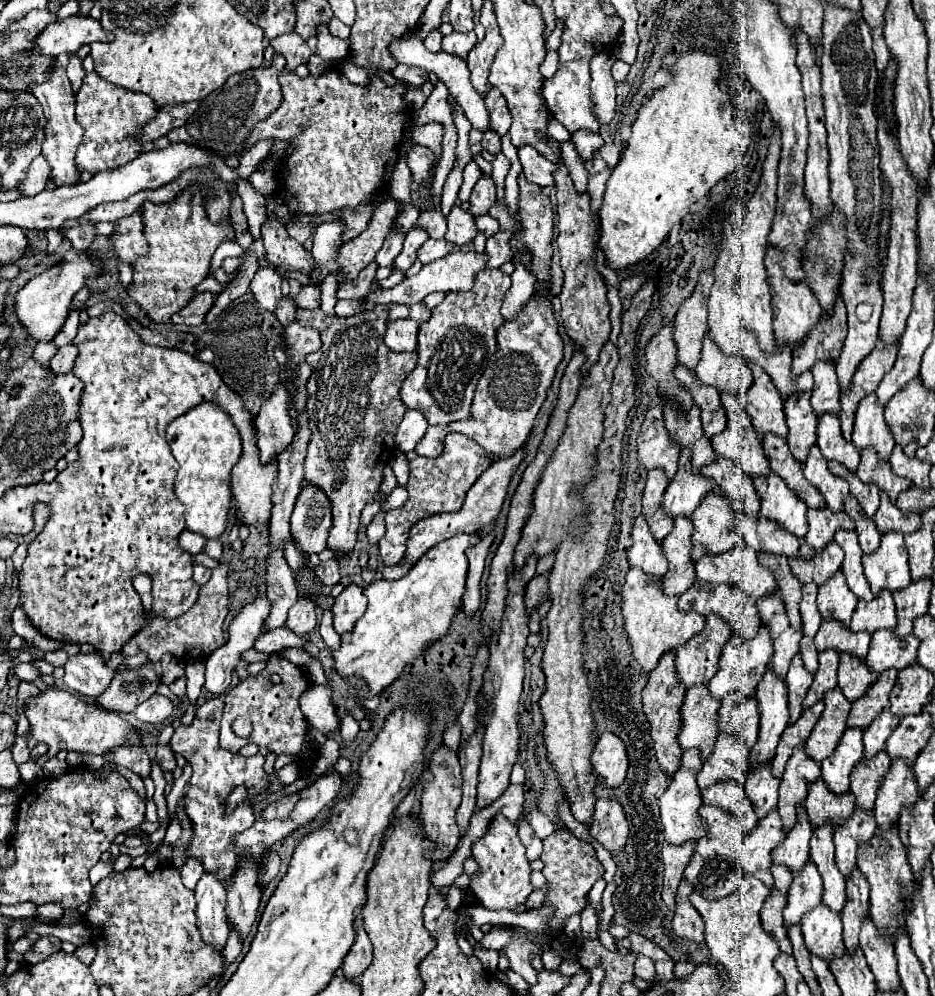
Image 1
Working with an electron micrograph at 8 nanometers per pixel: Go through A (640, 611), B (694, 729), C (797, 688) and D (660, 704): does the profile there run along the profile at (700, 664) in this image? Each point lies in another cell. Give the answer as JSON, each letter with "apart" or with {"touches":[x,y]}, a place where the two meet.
{"A":{"touches":[693,636]},"B":{"touches":[696,685]},"C":"apart","D":{"touches":[676,673]}}

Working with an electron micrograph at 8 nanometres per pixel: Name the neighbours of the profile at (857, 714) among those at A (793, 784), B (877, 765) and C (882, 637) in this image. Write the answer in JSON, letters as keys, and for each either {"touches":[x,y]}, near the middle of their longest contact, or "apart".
{"A":"apart","B":"apart","C":{"touches":[887,670]}}

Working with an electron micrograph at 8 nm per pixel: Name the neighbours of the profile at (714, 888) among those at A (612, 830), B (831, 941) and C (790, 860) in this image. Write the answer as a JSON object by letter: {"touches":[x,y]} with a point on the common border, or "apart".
{"A":"apart","B":"apart","C":"apart"}

